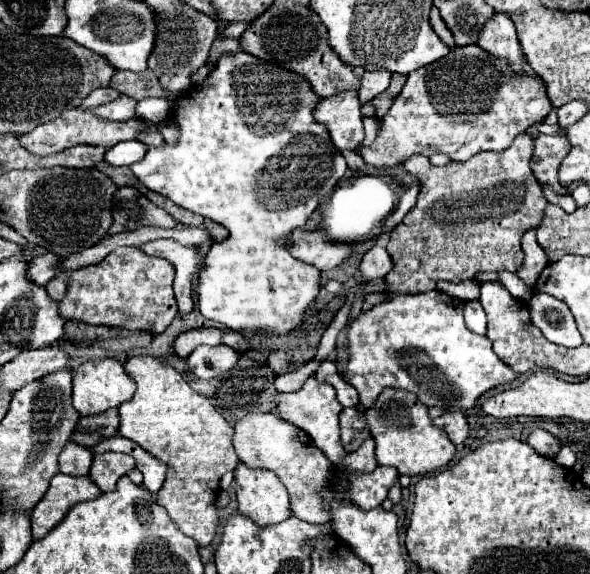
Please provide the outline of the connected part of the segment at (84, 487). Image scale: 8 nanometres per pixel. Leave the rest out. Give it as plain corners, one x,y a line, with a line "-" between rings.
56,474
50,482
46,496
38,502
38,506
30,512
32,522
32,538
44,538
58,522
68,514
72,506
78,502
94,500
100,496
100,488
92,484
88,476
66,476

